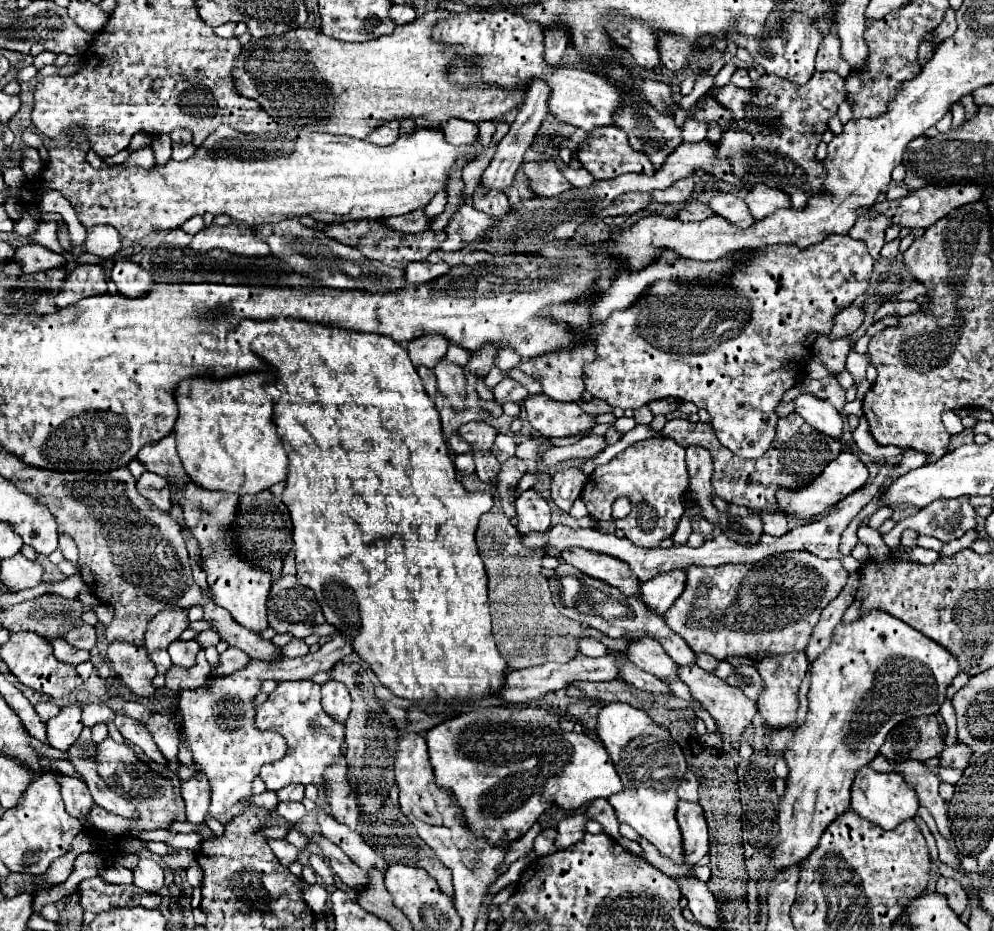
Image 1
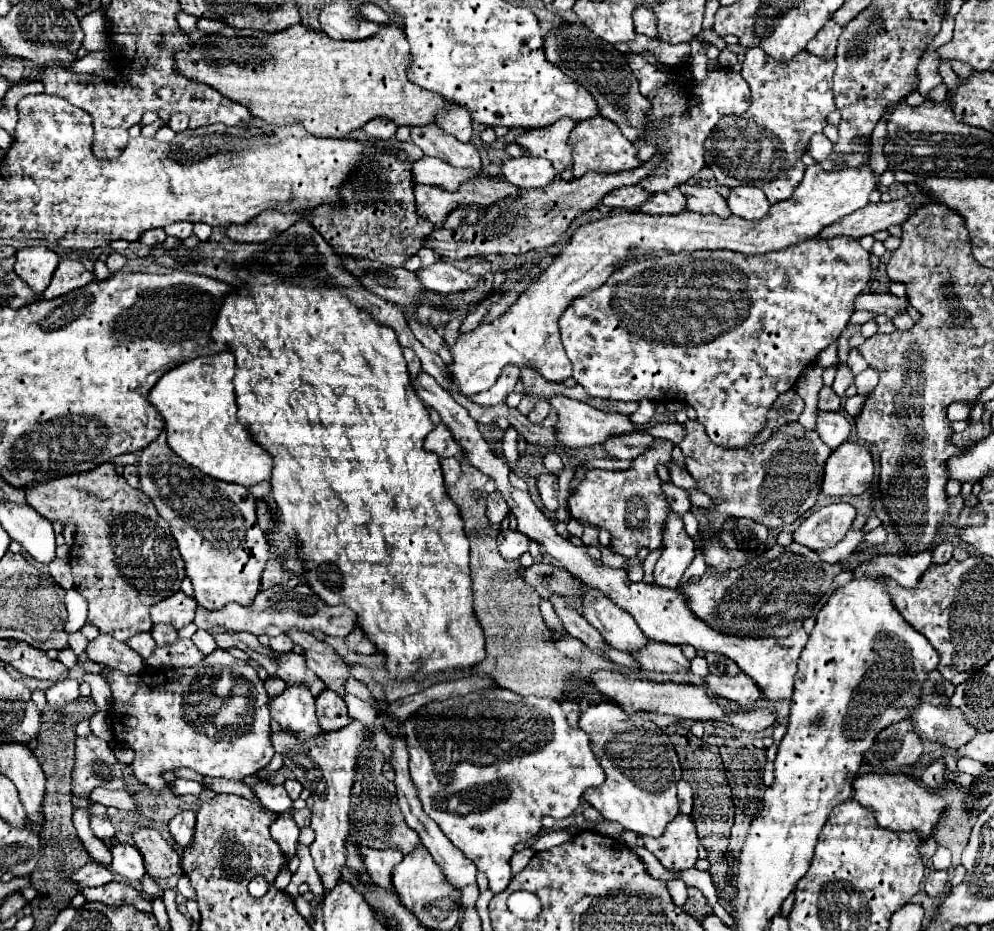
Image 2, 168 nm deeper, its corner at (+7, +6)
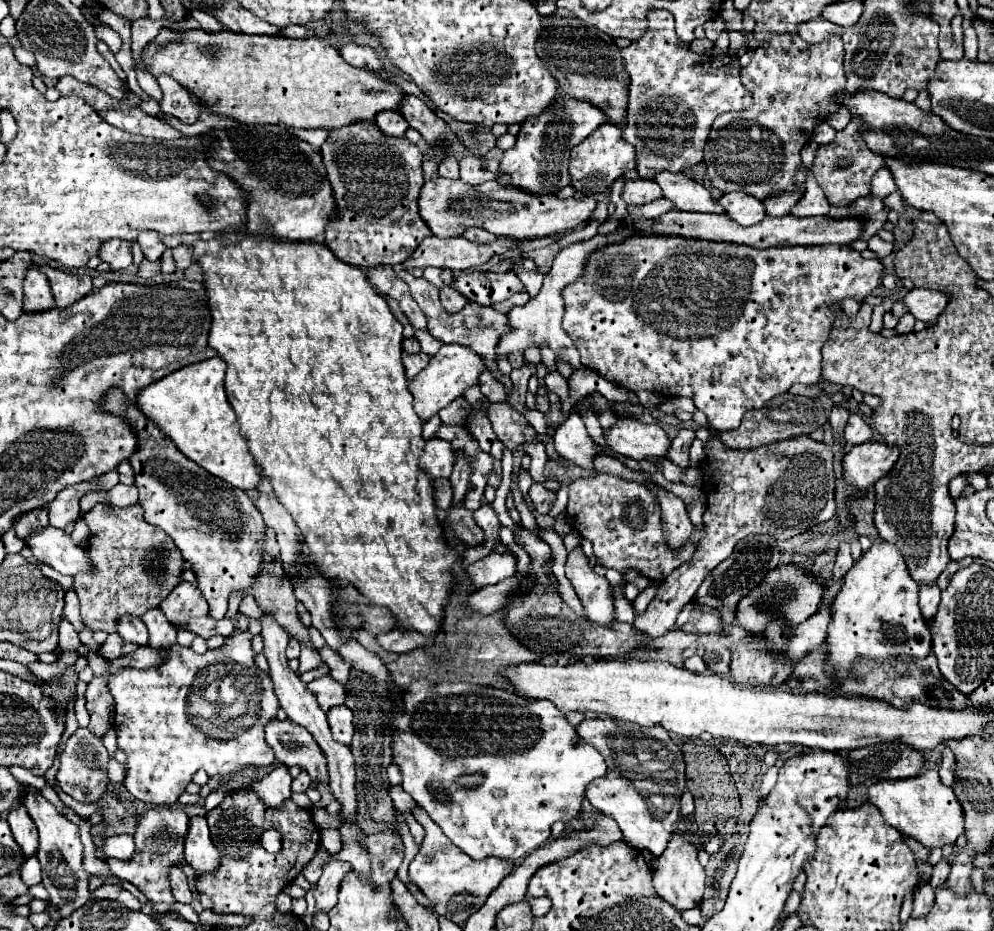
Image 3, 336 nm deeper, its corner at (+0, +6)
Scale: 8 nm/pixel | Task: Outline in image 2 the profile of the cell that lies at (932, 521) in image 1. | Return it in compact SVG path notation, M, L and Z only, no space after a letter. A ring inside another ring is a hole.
M941 542L935 552L933 552L933 566L941 566L941 564L947 564L953 556L953 544L951 542Z

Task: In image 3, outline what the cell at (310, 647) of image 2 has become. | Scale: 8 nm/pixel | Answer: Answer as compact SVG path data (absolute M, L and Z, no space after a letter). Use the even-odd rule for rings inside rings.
M266 528L266 546L264 546L264 560L262 560L262 570L254 582L254 586L250 588L250 594L256 598L258 606L262 608L264 614L270 614L274 616L274 620L292 636L296 636L302 644L306 644L310 650L316 650L314 644L310 642L308 638L308 628L302 624L302 620L298 618L296 614L296 598L294 598L294 590L292 590L292 584L290 580L286 578L286 572L282 568L282 562L280 562L280 552L278 552L278 544L276 544L276 538L274 538L274 532L270 528Z

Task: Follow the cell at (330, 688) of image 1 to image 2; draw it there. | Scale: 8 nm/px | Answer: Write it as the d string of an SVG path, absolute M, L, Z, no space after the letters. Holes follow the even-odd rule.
M325 690L323 696L317 698L317 718L319 718L319 726L323 732L335 732L345 728L351 718L347 714L347 706L343 702L343 698L333 692L333 690Z

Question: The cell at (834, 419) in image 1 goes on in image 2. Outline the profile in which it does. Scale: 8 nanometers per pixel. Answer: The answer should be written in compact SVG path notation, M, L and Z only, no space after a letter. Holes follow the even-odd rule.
M819 412L817 416L817 434L831 450L849 438L851 428L851 420L841 412Z

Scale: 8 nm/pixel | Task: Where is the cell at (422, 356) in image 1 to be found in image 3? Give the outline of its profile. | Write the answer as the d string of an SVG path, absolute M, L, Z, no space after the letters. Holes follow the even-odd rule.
M444 286L444 288L440 290L440 302L442 302L442 308L444 308L446 312L450 312L450 314L460 312L460 310L468 304L468 300L466 300L460 292L456 292L456 290L448 288L448 286Z

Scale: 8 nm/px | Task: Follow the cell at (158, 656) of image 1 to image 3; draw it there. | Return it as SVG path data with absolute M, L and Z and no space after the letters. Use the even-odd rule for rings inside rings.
M122 616L118 622L118 634L128 640L134 642L138 646L146 646L148 644L148 632L146 632L146 624L140 618L134 616Z

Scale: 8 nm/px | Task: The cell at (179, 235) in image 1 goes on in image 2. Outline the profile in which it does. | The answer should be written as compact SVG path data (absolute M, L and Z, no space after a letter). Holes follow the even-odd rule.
M159 228L159 230L147 230L147 232L139 238L139 242L141 242L141 244L145 244L145 246L149 246L149 248L153 248L153 246L161 244L165 238L167 238L167 236L165 236L165 232Z

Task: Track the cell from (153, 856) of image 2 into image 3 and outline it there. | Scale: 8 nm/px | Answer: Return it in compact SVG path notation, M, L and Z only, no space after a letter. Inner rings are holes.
M178 866L170 868L170 885L172 894L177 902L190 904L192 902L192 890L188 886L188 878Z

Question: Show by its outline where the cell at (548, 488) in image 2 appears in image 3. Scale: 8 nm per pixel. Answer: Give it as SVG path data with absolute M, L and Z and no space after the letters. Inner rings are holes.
M534 482L532 486L530 486L530 498L532 498L532 502L534 502L534 508L540 512L540 514L548 514L550 512L550 508L552 508L552 504L554 504L554 500L556 500L556 492L552 492L552 490L548 490L544 484L540 484L540 482Z

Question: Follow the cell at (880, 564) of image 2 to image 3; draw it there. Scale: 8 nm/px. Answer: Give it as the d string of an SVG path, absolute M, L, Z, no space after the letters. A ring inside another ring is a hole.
M920 584L920 610L926 620L934 616L938 604L940 604L940 588L936 584Z

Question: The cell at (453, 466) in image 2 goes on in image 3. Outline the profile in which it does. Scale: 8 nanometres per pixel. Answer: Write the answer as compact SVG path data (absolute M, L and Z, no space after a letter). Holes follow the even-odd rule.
M448 478L442 480L434 480L434 488L436 488L436 506L442 510L448 510L452 504L452 484Z

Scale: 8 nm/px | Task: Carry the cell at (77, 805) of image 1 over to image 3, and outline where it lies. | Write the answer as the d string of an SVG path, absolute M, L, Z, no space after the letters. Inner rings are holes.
M166 808L150 810L138 820L138 830L134 834L136 854L132 856L132 860L128 862L106 860L106 864L112 870L112 874L116 874L122 880L134 882L134 886L142 890L150 900L174 904L174 896L170 892L170 882L166 878L166 872L168 872L168 866L180 864L182 860L182 854L184 854L182 840L186 836L186 828L188 828L188 814L180 810L166 810ZM160 870L164 870L164 876L160 874Z

